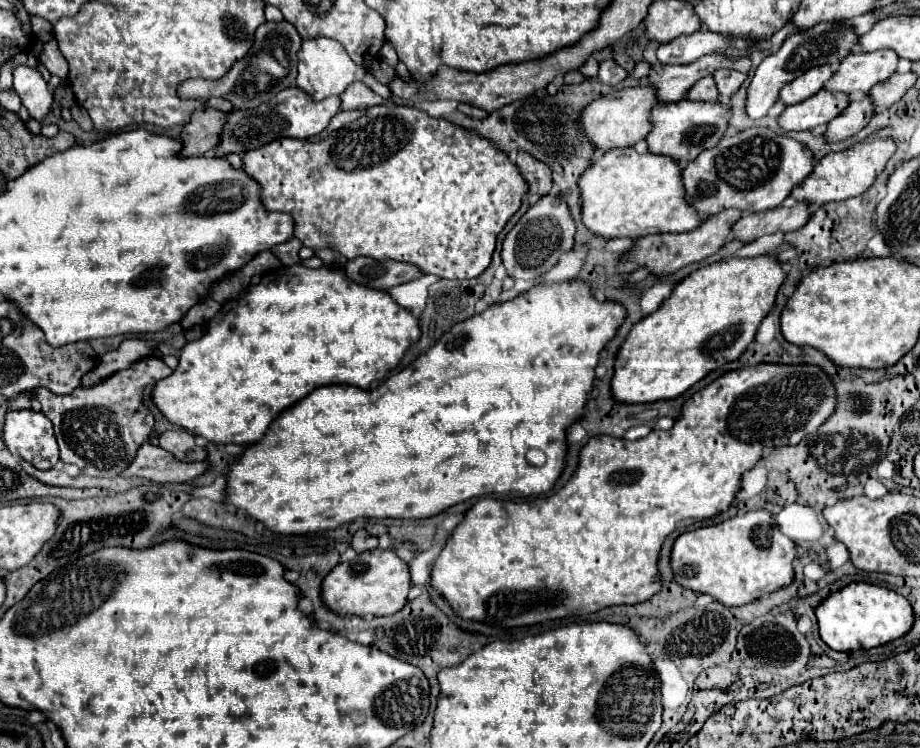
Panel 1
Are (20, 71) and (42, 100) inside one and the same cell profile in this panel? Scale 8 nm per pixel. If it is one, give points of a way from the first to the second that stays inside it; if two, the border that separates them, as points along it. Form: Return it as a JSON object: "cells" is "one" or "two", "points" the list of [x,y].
{"cells":"one","points":[[31,83]]}

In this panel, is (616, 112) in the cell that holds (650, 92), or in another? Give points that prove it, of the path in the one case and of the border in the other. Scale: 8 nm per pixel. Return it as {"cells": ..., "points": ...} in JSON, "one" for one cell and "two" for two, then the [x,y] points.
{"cells":"one","points":[[634,102]]}

